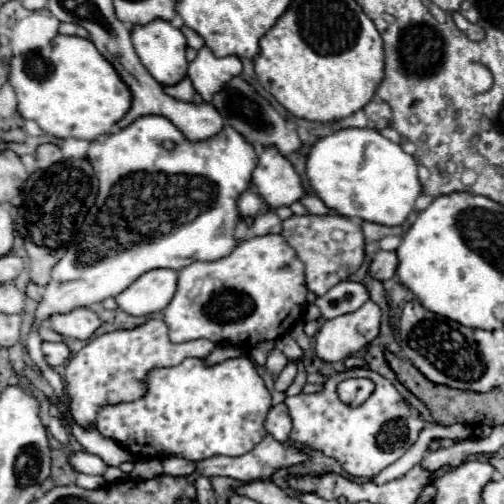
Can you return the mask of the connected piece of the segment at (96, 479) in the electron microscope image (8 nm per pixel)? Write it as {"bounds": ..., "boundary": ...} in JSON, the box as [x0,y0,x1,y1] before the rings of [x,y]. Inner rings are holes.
{"bounds":[76,474,106,490],"boundary":[[[78,474],[78,480],[76,484],[80,488],[86,488],[86,490],[94,490],[94,488],[100,488],[106,484],[106,480],[102,476],[88,476],[88,474]]]}

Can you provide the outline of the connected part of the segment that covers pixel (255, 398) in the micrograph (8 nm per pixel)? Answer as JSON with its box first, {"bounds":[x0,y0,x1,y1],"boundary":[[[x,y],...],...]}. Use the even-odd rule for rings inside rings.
{"bounds":[96,356,272,462],"boundary":[[[248,356],[214,366],[187,358],[179,367],[154,368],[144,378],[144,396],[134,402],[106,404],[98,410],[96,430],[124,446],[134,460],[178,456],[200,462],[212,456],[242,456],[268,432],[264,428],[272,396]]]}

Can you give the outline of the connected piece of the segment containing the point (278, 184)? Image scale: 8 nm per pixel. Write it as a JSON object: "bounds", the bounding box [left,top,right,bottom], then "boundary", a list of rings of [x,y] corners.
{"bounds":[252,148,306,210],"boundary":[[[276,148],[262,150],[260,162],[252,174],[252,184],[270,210],[292,206],[306,194],[300,176]]]}

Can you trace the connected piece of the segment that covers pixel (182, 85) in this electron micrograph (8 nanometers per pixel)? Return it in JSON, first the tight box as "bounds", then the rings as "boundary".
{"bounds":[164,78,202,104],"boundary":[[[184,78],[182,82],[174,84],[174,86],[166,86],[164,92],[176,100],[182,100],[182,102],[192,102],[192,104],[200,104],[202,102],[202,96],[196,92],[196,88],[192,86],[192,80],[190,78]]]}

